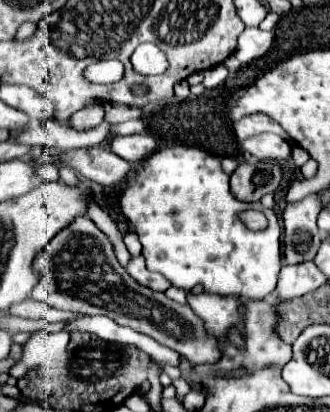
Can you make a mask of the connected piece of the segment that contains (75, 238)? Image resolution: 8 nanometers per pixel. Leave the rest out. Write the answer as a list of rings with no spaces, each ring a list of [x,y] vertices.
[[[79,217],[73,225],[57,233],[37,257],[35,269],[39,273],[39,283],[31,293],[31,299],[35,301],[73,313],[107,315],[119,325],[145,333],[157,343],[177,351],[193,367],[205,363],[211,365],[221,359],[219,341],[205,329],[203,319],[197,317],[189,305],[175,303],[165,293],[151,291],[129,277],[129,273],[119,265],[113,245],[89,217]]]

